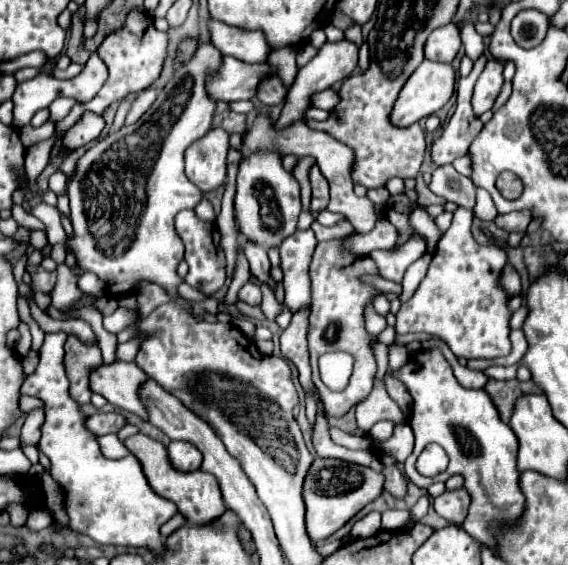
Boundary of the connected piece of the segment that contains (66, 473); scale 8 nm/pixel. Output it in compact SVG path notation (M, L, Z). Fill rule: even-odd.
M47 333L39 349L39 367L21 385L21 395L39 397L45 403L45 423L41 427L41 451L51 461L51 477L67 491L69 527L89 535L99 545L149 547L163 549L159 527L177 513L177 507L155 495L149 487L138 459L129 454L118 460L105 459L99 451L95 435L85 429L85 415L69 397L69 381L63 369L63 345L67 333Z

